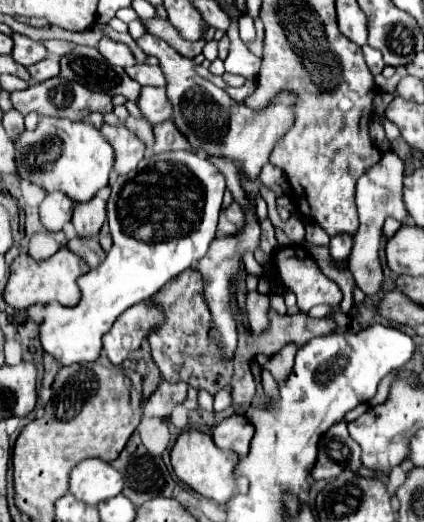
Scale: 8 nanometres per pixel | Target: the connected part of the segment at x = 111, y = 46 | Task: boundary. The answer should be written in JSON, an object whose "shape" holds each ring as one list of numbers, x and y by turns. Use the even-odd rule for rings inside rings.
{"shape":[[108,37,100,39,98,51,112,65,118,65,118,67,132,67,132,65,136,65,136,59,134,59,130,47,124,45,124,43,116,43,116,41,108,39]]}

